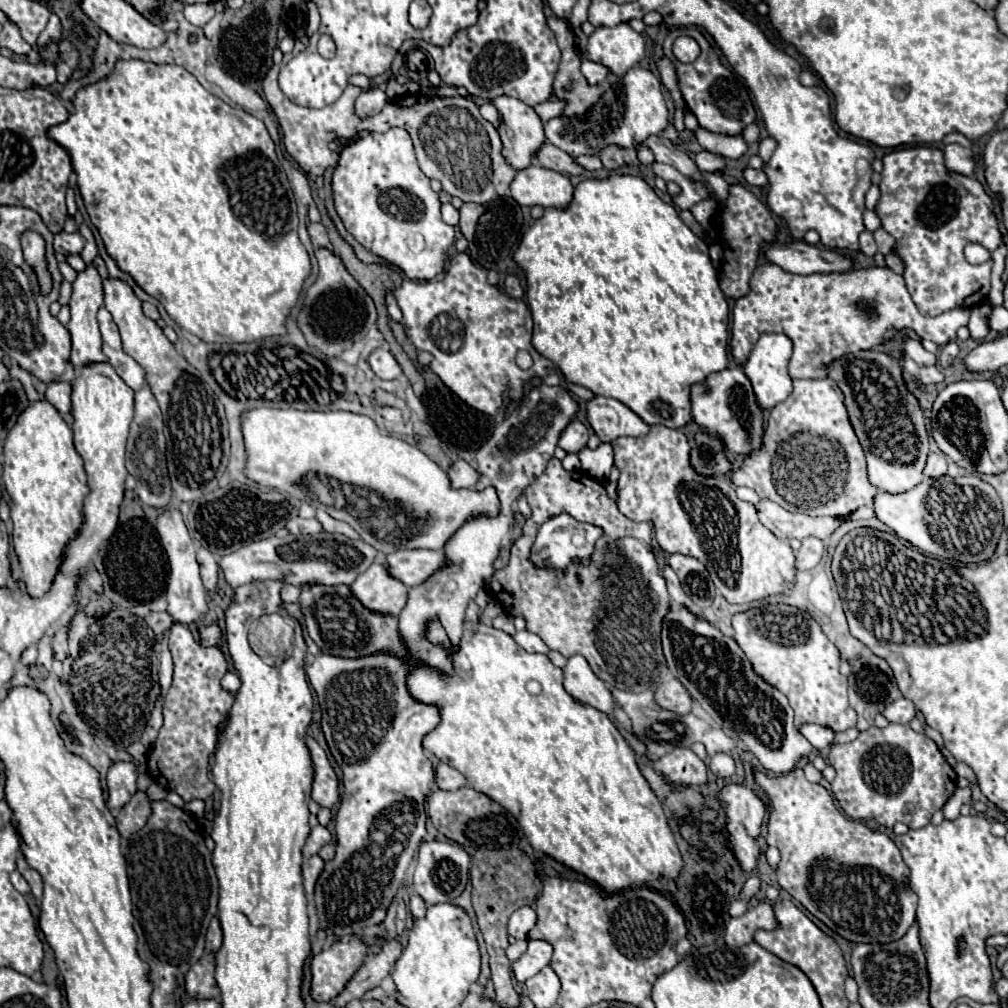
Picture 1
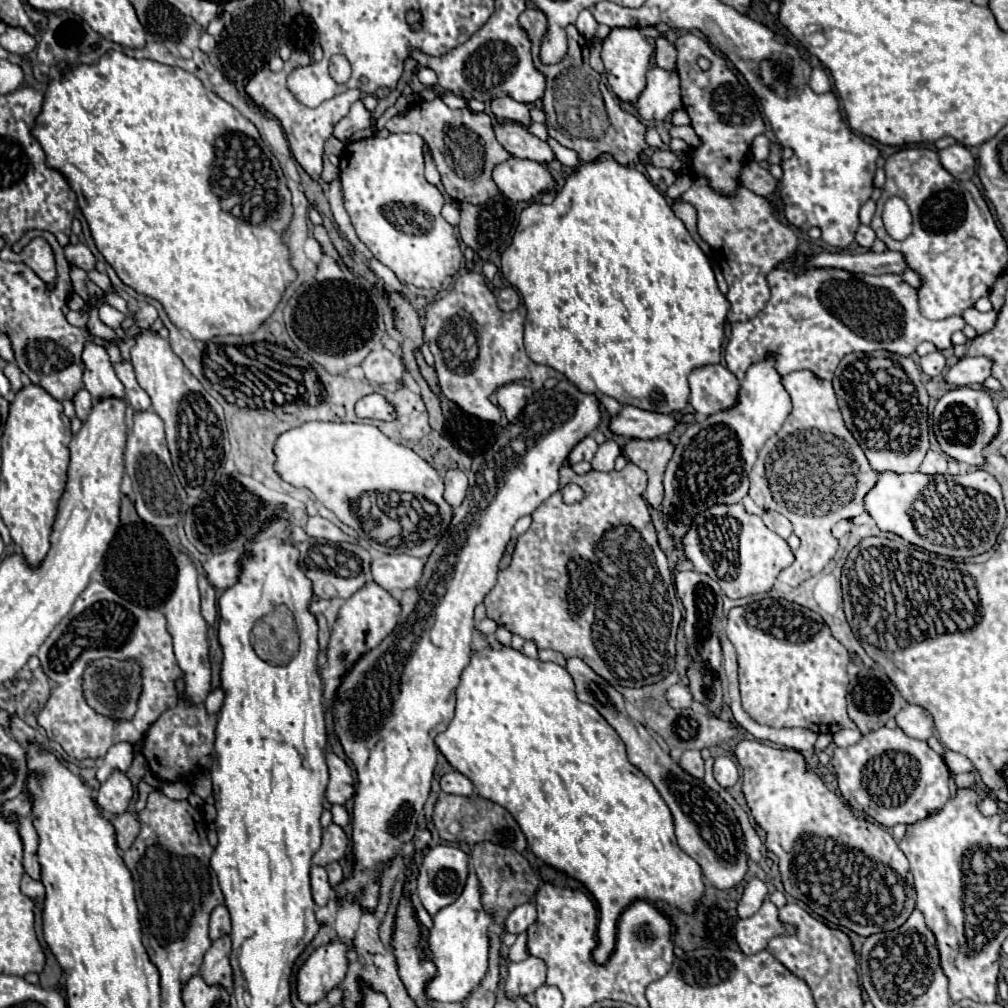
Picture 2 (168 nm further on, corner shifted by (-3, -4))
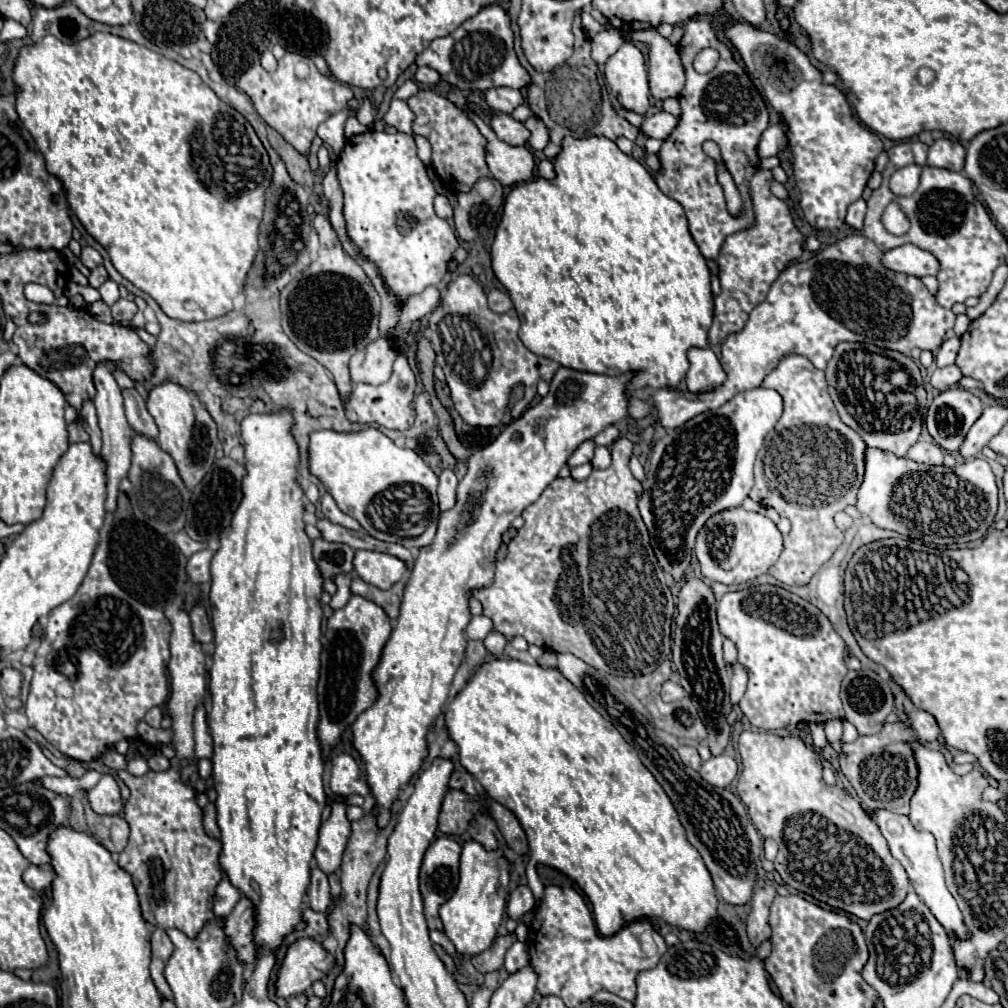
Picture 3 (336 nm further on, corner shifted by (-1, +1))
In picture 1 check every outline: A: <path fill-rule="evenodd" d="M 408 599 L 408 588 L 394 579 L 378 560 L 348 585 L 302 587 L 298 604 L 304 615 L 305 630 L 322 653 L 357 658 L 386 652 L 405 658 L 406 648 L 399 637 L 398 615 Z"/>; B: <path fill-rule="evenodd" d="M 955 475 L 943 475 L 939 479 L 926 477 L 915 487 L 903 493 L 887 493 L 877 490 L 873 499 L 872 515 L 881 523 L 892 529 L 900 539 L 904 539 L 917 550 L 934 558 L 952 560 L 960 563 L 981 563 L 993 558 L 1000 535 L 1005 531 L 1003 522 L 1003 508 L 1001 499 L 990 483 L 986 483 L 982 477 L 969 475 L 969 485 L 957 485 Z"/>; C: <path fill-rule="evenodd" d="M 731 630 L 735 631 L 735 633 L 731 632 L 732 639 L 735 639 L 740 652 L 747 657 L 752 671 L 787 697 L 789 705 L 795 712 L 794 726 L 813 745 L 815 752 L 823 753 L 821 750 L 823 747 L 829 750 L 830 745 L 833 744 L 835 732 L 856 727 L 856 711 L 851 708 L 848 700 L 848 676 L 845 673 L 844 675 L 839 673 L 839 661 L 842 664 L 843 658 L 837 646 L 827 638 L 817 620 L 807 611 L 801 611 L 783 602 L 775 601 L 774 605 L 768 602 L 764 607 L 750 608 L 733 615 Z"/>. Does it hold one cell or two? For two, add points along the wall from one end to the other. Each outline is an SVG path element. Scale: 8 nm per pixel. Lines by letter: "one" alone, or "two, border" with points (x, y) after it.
A: two, border (350, 586), (350, 592), (366, 608), (376, 613), (397, 618)
B: one
C: two, border (798, 728), (806, 723), (815, 723), (827, 726), (834, 732)

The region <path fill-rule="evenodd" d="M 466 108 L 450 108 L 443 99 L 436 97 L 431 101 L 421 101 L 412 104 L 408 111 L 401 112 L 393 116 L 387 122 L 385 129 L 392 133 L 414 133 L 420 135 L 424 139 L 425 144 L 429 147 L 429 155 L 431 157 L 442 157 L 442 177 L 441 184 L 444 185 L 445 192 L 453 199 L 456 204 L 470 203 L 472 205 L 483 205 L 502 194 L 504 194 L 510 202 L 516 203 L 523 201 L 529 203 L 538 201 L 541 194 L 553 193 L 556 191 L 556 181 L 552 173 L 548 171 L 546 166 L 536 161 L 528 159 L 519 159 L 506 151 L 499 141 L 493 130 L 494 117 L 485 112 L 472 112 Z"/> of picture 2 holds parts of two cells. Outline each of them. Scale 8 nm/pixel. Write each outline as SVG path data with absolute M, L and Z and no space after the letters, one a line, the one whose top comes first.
M436 97L431 101L412 104L408 111L393 116L385 129L392 133L414 133L424 139L431 157L442 157L441 184L445 192L456 204L470 203L483 205L500 195L492 173L498 164L504 163L513 155L506 151L493 130L494 117L485 112L472 112L466 108L450 108L443 99Z
M513 157L500 163L492 173L494 183L510 202L538 201L541 194L556 191L556 181L546 166L536 161Z

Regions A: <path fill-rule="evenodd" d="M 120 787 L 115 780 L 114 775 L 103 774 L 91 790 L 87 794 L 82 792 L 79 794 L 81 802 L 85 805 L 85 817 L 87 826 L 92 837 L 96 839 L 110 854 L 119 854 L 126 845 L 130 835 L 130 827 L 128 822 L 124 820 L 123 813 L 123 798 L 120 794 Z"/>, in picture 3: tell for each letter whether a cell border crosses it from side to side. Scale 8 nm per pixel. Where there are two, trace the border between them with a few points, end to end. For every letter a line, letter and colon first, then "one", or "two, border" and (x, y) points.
A: two, border (86, 794), (86, 801), (97, 813), (121, 815)

